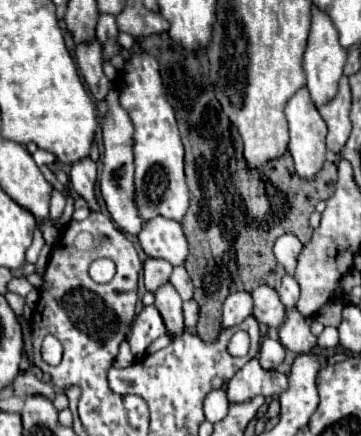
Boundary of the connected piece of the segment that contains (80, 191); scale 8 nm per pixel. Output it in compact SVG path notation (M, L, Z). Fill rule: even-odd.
M89 157L75 163L71 167L69 179L71 179L71 189L87 201L89 211L99 211L99 203L95 199L95 179L97 179L95 163Z

